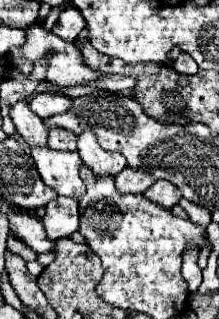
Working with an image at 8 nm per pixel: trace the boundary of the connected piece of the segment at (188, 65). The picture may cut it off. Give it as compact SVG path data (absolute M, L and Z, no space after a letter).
M184 52L178 56L178 60L174 60L172 62L172 68L176 70L176 72L180 72L180 74L194 74L194 72L198 72L198 64L190 58L190 56L186 56Z

